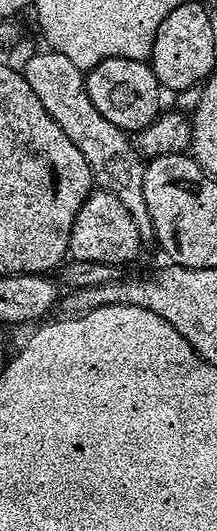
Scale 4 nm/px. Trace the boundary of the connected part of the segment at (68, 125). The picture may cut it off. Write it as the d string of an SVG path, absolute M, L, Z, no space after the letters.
M52 48L38 49L27 60L23 73L27 84L31 84L31 92L39 96L39 104L43 104L45 113L63 128L67 140L83 152L83 160L93 173L94 183L100 189L115 195L131 214L131 220L135 222L138 236L142 243L149 244L154 241L151 216L147 212L147 200L143 200L143 172L145 171L142 159L133 151L133 143L126 131L119 129L111 120L103 120L91 104L91 100L85 95L85 74L67 56L63 56Z

